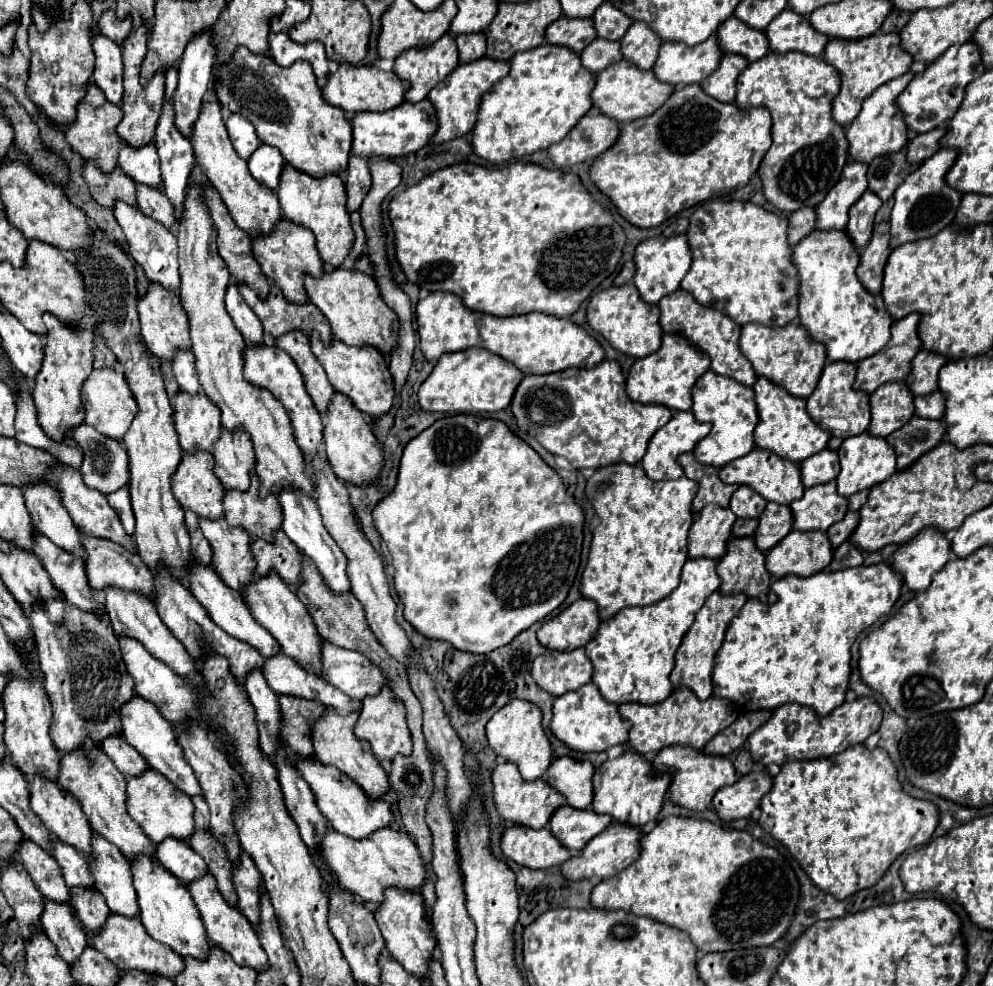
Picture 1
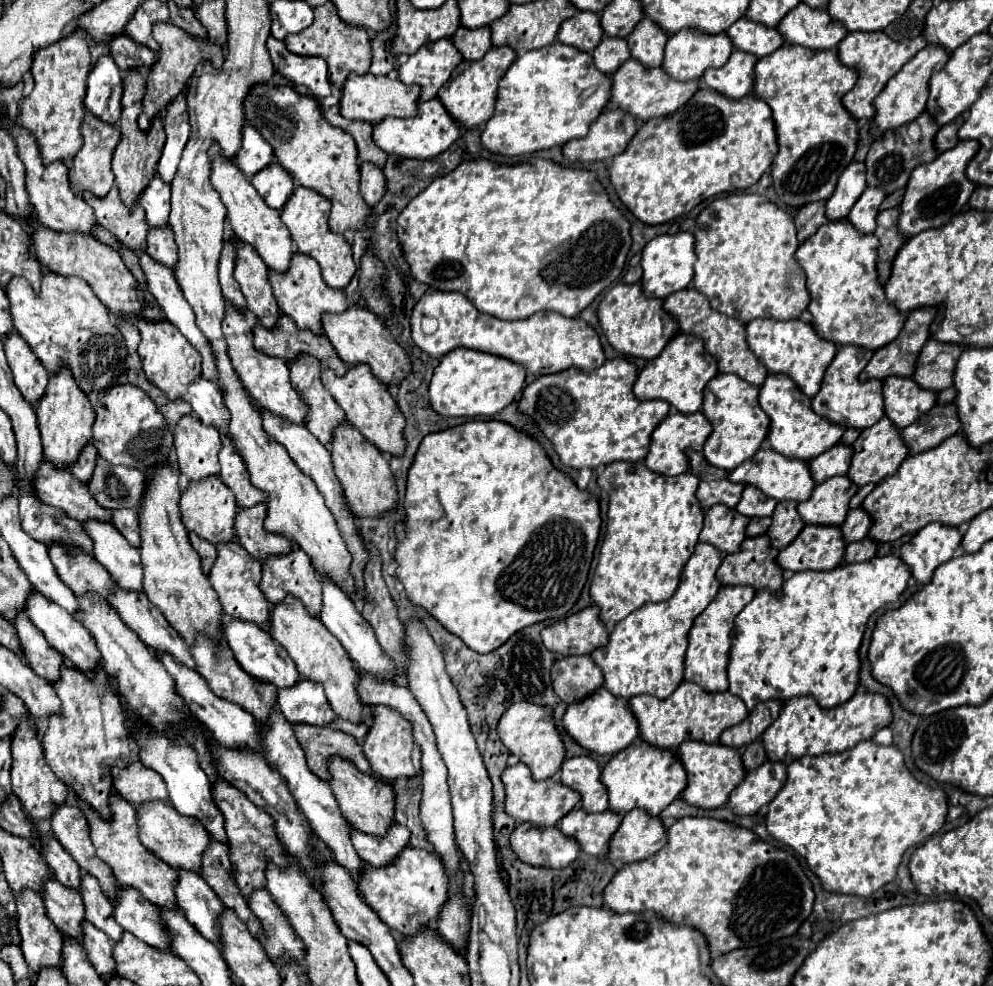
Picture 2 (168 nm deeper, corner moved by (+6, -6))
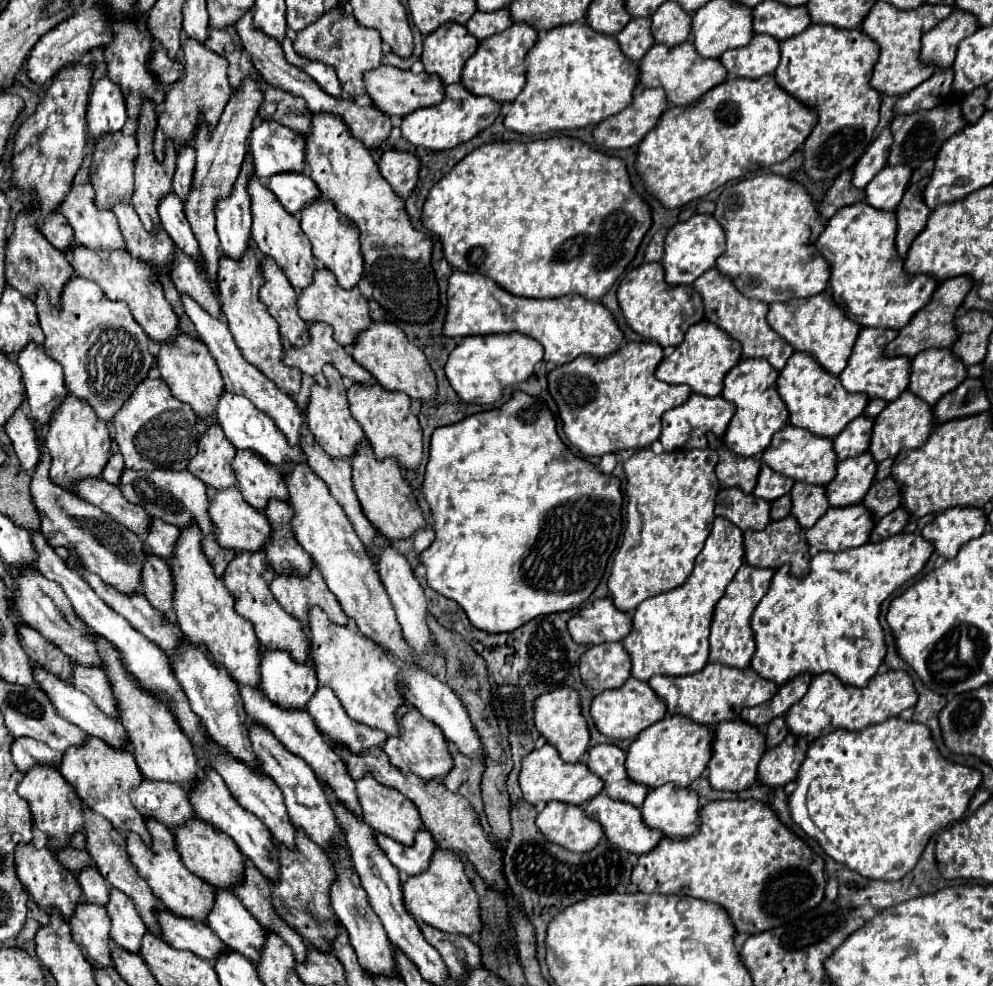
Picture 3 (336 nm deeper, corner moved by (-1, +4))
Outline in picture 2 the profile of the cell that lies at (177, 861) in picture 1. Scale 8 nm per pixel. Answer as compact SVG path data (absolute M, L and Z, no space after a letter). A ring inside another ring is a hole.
M177 868L175 900L177 906L183 908L187 920L207 940L217 944L217 926L223 904L217 898L217 894L209 888L209 884L203 880L203 876L199 876L199 872Z

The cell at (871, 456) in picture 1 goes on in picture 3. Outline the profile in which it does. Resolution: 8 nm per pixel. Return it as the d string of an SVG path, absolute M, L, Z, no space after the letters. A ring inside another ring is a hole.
M904 390L904 394L900 394L900 398L892 400L878 416L874 422L874 430L872 430L872 444L870 444L870 452L874 456L876 462L890 458L896 458L900 450L904 448L918 448L920 444L924 444L928 440L928 436L932 434L936 426L936 418L932 412L932 406L920 402L914 394L908 394L908 390Z

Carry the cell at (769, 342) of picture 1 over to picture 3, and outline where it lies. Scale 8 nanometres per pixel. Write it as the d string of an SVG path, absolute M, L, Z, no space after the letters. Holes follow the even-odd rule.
M828 292L804 298L798 304L774 302L770 304L768 322L794 350L810 352L830 374L844 370L844 362L848 362L848 354L852 354L852 342L856 342L856 334L862 330L862 326L856 326L856 322L832 302L832 294Z

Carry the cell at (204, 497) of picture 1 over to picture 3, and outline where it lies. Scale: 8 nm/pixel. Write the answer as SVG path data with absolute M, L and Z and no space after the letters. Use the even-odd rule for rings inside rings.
M232 486L228 490L216 490L212 492L212 504L210 504L210 518L216 522L216 540L222 548L230 548L234 552L258 552L264 548L264 542L268 542L268 534L272 534L272 526L268 526L268 518L264 518L262 512L254 510L244 502L242 494Z

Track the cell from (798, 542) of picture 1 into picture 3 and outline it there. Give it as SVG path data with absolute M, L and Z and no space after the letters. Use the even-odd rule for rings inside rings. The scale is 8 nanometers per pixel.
M860 502L848 508L830 508L806 532L806 538L812 552L840 552L866 544L872 526L876 526L876 522L868 518L868 510L864 510L864 504Z

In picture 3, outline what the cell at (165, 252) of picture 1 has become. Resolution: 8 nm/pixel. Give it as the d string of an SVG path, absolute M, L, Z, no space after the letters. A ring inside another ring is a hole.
M182 294L182 302L184 302L184 310L186 314L192 318L198 334L202 336L202 342L208 346L210 354L214 356L222 376L224 376L224 382L226 382L226 392L232 392L232 394L242 394L246 396L248 400L254 402L254 406L262 412L266 412L268 416L274 418L276 426L286 434L288 442L298 446L298 438L300 438L300 426L304 422L302 418L302 410L298 408L298 404L292 400L292 396L284 394L280 388L276 388L276 384L272 384L270 378L266 378L256 366L252 366L248 360L244 360L244 356L240 354L230 330L228 330L228 324L222 322L222 320L216 320L212 318L208 312L204 312L196 302L192 302L192 298L188 298L186 294Z

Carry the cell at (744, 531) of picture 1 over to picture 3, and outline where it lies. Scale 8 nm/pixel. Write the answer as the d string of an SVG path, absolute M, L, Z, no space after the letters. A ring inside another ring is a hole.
M786 494L784 498L776 498L776 502L772 502L772 520L782 520L790 514L792 508L792 500L790 494Z

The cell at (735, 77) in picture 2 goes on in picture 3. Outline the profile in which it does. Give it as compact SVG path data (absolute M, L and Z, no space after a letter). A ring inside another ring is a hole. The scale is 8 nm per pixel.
M756 34L750 44L726 50L720 58L730 78L760 78L774 74L780 62L780 42L768 34Z

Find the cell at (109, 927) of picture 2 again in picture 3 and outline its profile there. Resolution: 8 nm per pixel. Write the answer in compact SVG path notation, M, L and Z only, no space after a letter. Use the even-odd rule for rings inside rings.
M116 888L110 890L110 902L106 910L112 920L112 940L124 950L138 954L142 936L148 932L148 928L134 908L134 902L128 900L126 894Z

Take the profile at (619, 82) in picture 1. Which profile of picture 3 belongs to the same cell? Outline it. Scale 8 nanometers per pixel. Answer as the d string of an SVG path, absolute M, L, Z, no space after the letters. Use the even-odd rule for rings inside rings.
M686 40L680 46L660 46L654 44L648 54L642 58L640 62L640 84L644 88L658 88L662 86L666 90L668 102L674 106L686 106L692 104L694 100L702 98L708 90L712 90L714 86L722 84L726 80L728 72L724 70L720 60L712 60L712 58L700 58L696 54L696 50L692 50L692 42Z

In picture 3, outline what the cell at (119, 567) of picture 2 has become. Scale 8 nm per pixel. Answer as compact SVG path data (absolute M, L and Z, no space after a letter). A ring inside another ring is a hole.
M148 554L142 572L142 582L144 582L144 596L148 598L148 602L156 610L168 614L172 610L172 594L174 594L174 578L168 562L156 554Z

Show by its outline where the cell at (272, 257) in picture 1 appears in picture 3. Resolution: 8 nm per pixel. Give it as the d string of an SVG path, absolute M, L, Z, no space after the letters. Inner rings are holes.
M324 268L316 270L314 282L298 294L298 312L300 312L300 318L308 324L312 324L312 322L330 324L334 328L336 342L340 342L340 346L344 346L344 348L352 346L356 342L356 336L360 332L364 332L368 328L368 324L372 324L368 298L358 288L344 290L336 282L334 274L330 270L324 270Z

